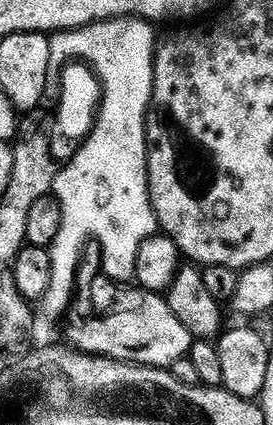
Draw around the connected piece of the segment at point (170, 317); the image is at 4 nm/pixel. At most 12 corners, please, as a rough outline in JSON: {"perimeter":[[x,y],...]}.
{"perimeter":[[161,293],[74,317],[65,341],[91,356],[165,370],[194,337]]}

